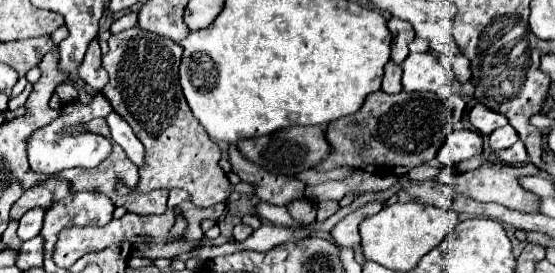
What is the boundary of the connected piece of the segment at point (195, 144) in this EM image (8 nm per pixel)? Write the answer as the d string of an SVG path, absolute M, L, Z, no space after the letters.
M139 26L111 34L109 52L103 56L103 68L109 72L109 82L101 94L145 146L145 164L139 168L139 184L135 190L151 192L157 188L183 188L189 192L195 206L213 206L227 200L235 186L231 186L227 174L219 170L219 146L207 136L199 120L195 120L179 88L181 54L183 48L177 42L155 36Z

